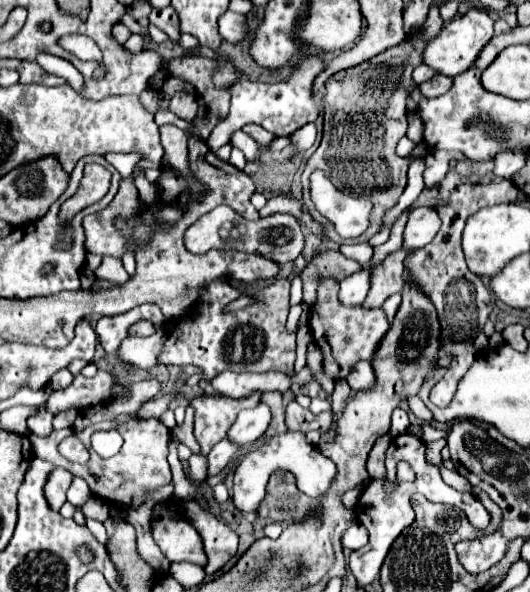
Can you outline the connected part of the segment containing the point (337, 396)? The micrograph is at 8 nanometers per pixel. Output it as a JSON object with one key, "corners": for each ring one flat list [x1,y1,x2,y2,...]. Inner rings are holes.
{"corners":[[345,378,335,381,334,391,332,393,332,410,337,418,340,418,347,401,350,399,350,387],[348,399,348,400,347,400]]}

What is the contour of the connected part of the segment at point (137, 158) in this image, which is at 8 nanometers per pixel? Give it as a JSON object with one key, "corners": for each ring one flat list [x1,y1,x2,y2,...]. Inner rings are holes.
{"corners":[[129,152,129,154,105,154,105,160,109,162,109,164,113,164,119,172,121,172,121,176,125,178,125,176,129,176,131,172,133,172,133,168,141,162,141,160,145,160,147,156,141,156,139,152,137,154,133,154,133,152]]}

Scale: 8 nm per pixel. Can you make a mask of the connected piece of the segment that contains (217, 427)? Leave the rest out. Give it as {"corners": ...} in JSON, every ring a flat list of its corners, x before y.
{"corners":[[253,392,245,398,229,398,223,394,203,394,189,402,195,410,195,438,201,444,201,454,209,454,211,448,227,438,229,428,237,420,243,408,253,408,259,404,261,392]]}

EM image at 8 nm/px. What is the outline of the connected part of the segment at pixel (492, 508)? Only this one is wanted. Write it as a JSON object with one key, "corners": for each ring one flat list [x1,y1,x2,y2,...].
{"corners":[[481,494,479,498,481,498,481,502,485,504,485,508,487,508,487,510,489,510,489,514,491,514,491,524,489,524,489,528,487,528,485,532,487,532,487,534,493,534,493,532,495,532,495,528,501,524,503,512,501,512,501,508,499,508,497,504,493,504,493,502,487,498,487,494]]}

